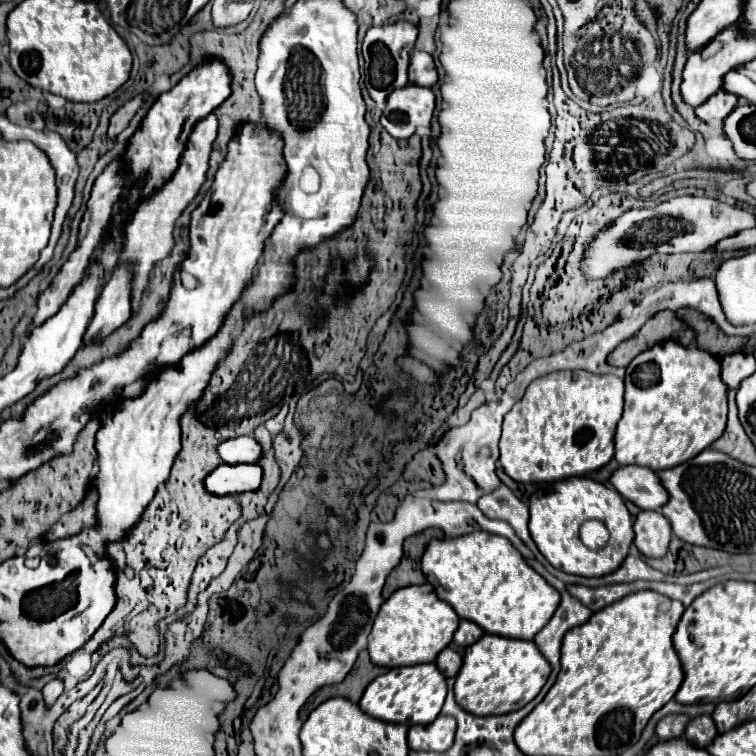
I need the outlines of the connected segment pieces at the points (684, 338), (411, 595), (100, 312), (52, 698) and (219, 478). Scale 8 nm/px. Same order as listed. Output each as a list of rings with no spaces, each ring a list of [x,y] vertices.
[[[660,311],[652,319],[648,319],[648,323],[644,323],[644,327],[636,335],[620,343],[608,355],[608,363],[614,367],[628,367],[636,355],[660,341],[676,341],[682,347],[690,347],[694,339],[696,333],[682,319],[678,319],[672,311]]]
[[[428,583],[402,587],[396,593],[392,593],[380,607],[380,613],[368,635],[370,659],[374,665],[382,667],[400,667],[434,661],[436,655],[450,645],[458,623],[460,619],[456,611],[448,603],[438,599],[438,595]]]
[[[116,267],[110,281],[104,285],[104,291],[100,293],[100,303],[96,303],[96,315],[88,325],[84,343],[100,341],[116,327],[124,325],[132,315],[130,299],[132,299],[132,271],[128,267]]]
[[[54,679],[54,681],[50,681],[50,683],[46,683],[44,685],[44,689],[42,689],[42,695],[44,695],[44,703],[48,705],[48,707],[52,707],[56,701],[58,701],[58,697],[62,695],[62,681],[60,679]]]
[[[222,463],[204,481],[206,489],[214,495],[238,495],[256,491],[262,483],[262,467],[258,465],[228,465]]]

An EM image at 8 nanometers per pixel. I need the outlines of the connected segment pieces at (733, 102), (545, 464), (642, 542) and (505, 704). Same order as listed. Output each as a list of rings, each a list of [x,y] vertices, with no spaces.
[[[718,91],[714,93],[710,99],[706,99],[700,107],[696,107],[696,115],[706,121],[706,123],[712,123],[712,121],[724,121],[738,105],[740,97],[730,93],[730,91]]]
[[[554,371],[530,383],[524,397],[504,417],[500,437],[500,463],[518,483],[556,483],[598,471],[614,457],[614,431],[622,417],[624,381],[616,375],[592,375],[588,371]]]
[[[640,511],[634,521],[634,545],[646,557],[664,557],[672,539],[670,521],[660,511]]]
[[[484,633],[472,647],[464,651],[464,665],[456,677],[454,693],[462,709],[476,715],[512,713],[528,705],[550,677],[550,663],[538,651],[534,641],[508,639]]]

